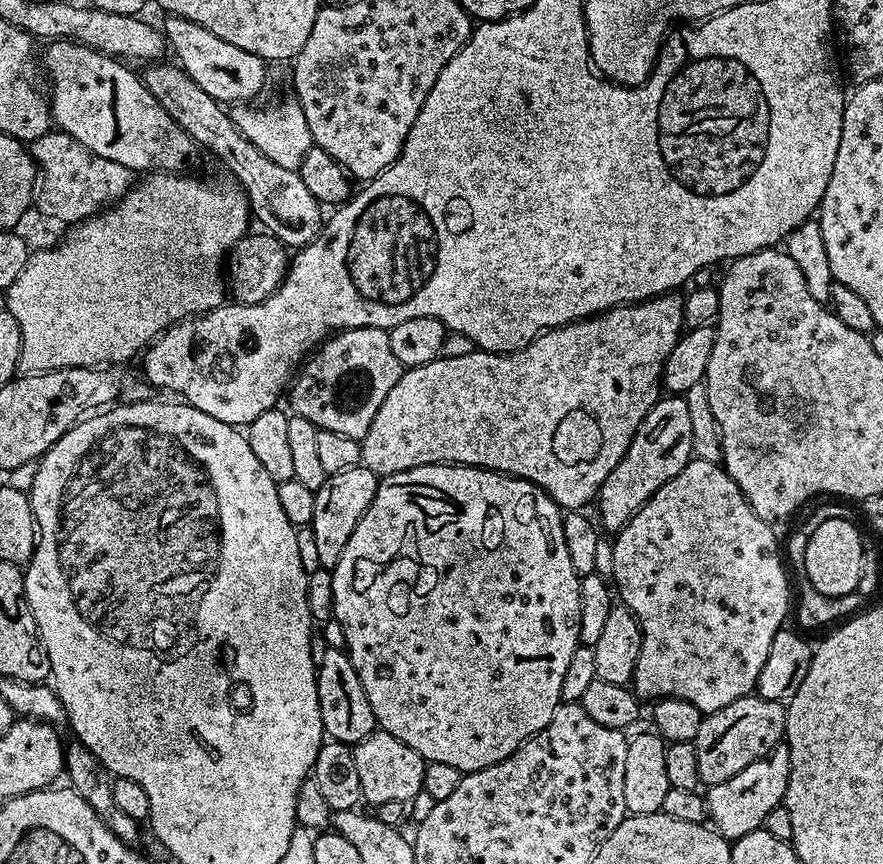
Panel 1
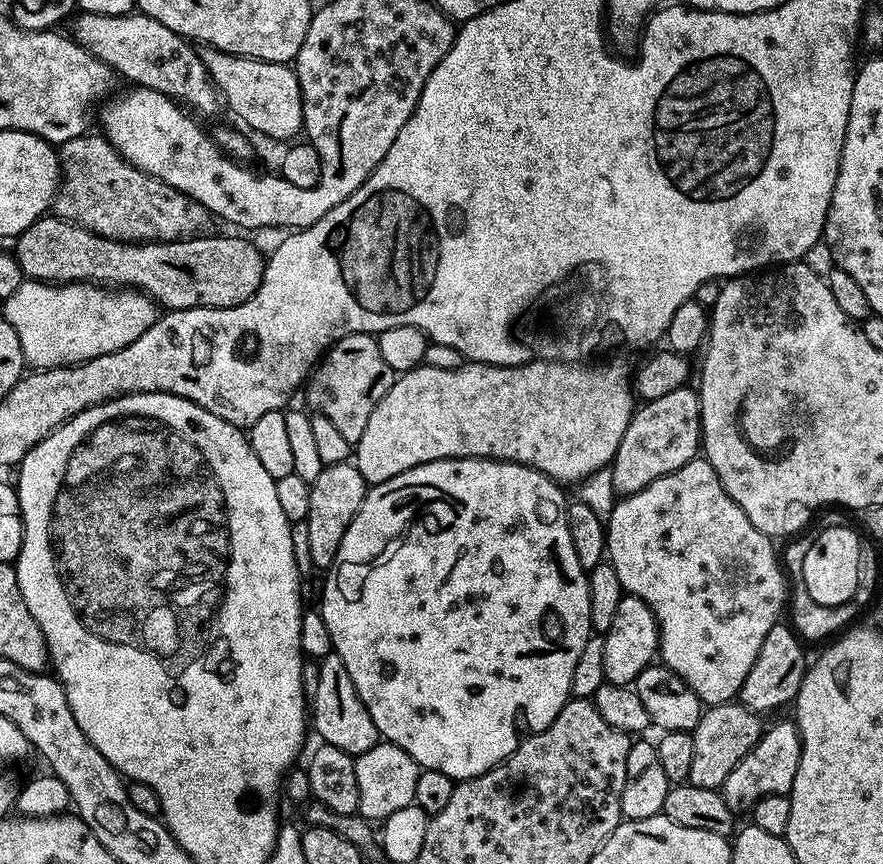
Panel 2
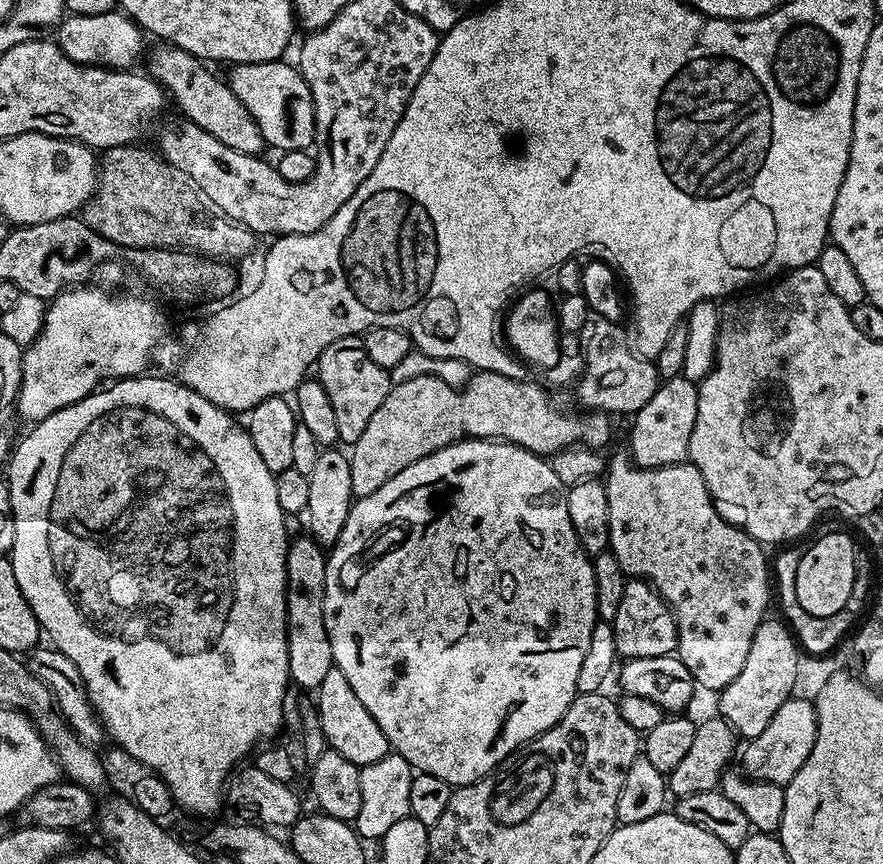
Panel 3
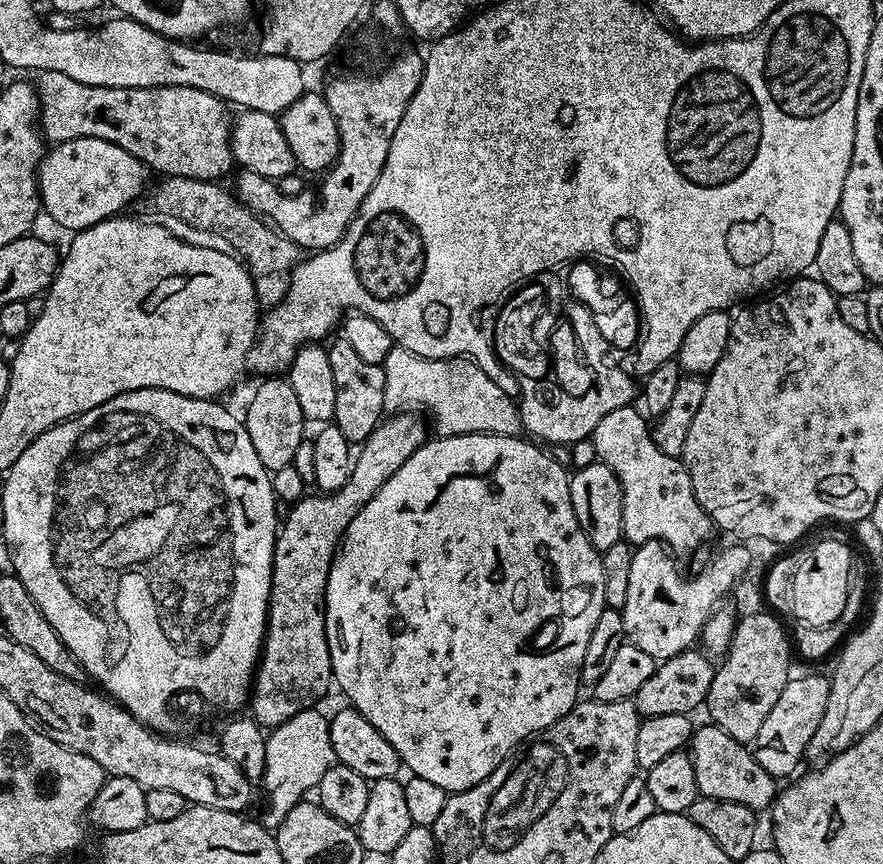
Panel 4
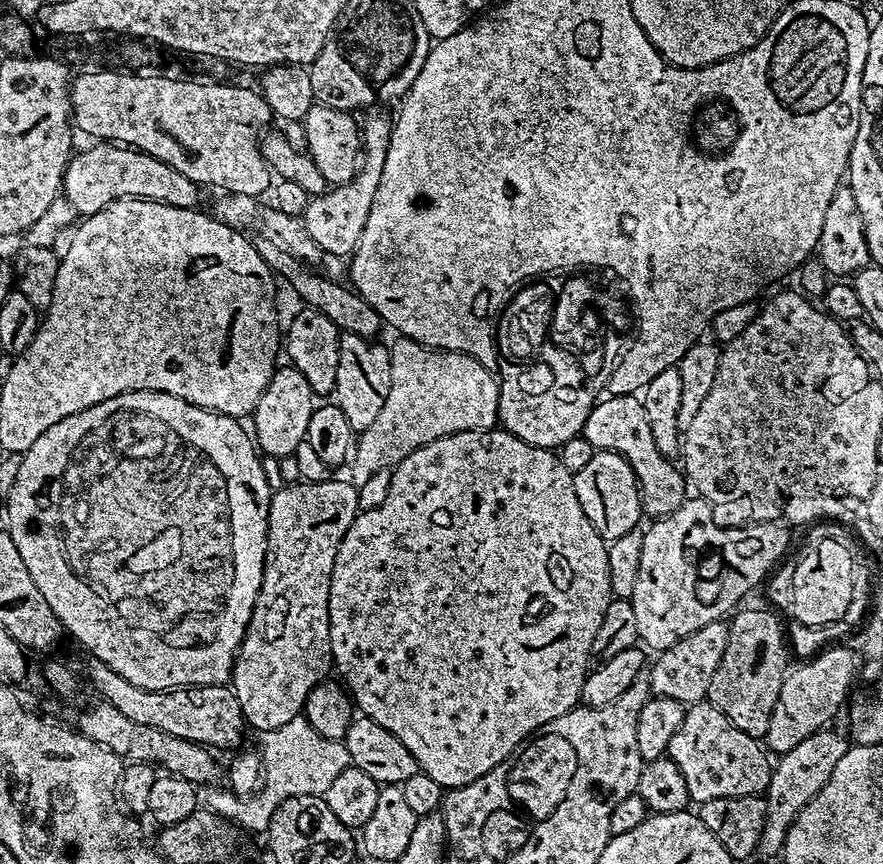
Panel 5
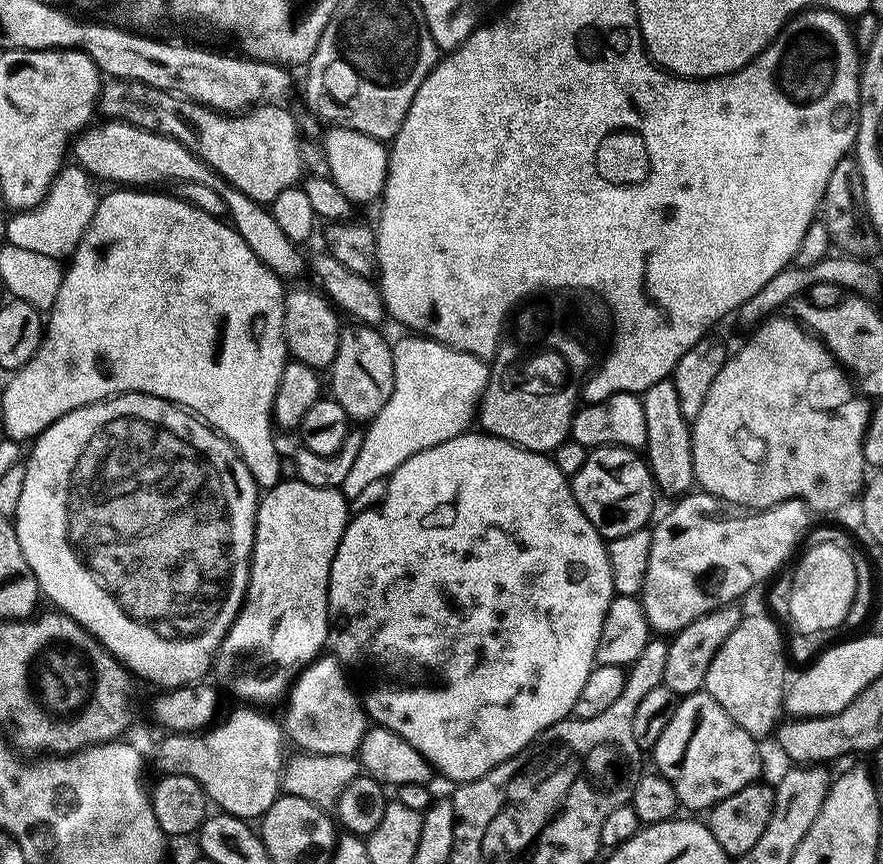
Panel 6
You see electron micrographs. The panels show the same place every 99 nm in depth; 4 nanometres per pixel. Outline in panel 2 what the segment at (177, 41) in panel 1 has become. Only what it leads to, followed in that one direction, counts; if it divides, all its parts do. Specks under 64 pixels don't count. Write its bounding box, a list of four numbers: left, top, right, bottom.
[201,46,306,141]

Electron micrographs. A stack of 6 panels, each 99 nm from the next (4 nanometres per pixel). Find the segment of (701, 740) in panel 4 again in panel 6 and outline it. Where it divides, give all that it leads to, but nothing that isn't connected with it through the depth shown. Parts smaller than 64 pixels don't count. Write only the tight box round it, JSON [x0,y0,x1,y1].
[650,690,760,813]

